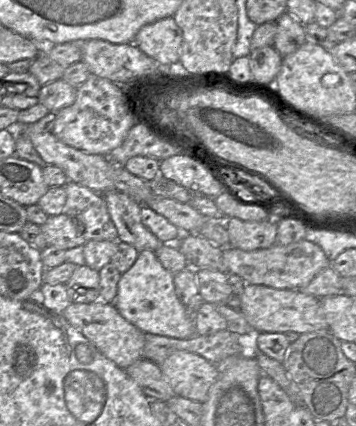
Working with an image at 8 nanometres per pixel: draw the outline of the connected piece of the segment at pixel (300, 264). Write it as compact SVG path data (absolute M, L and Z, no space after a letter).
M302 239L288 245L274 244L269 248L245 251L234 247L223 248L223 259L227 274L236 274L243 278L246 284L265 285L275 289L297 289L307 285L322 269L332 265L329 258L317 244Z

